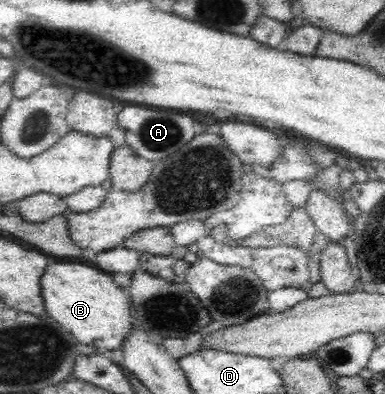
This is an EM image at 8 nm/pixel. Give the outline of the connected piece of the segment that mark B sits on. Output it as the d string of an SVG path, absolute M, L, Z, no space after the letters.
M75 262L49 264L41 274L39 287L47 316L75 337L79 343L93 345L98 349L117 350L123 337L133 328L134 320L131 319L130 302L126 291L115 286L111 275L99 269Z

